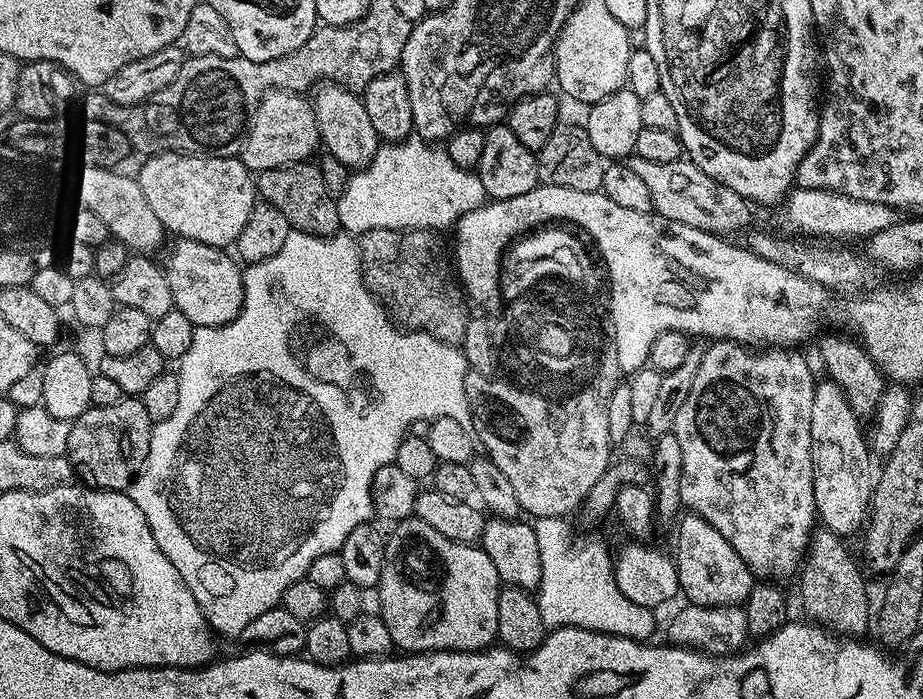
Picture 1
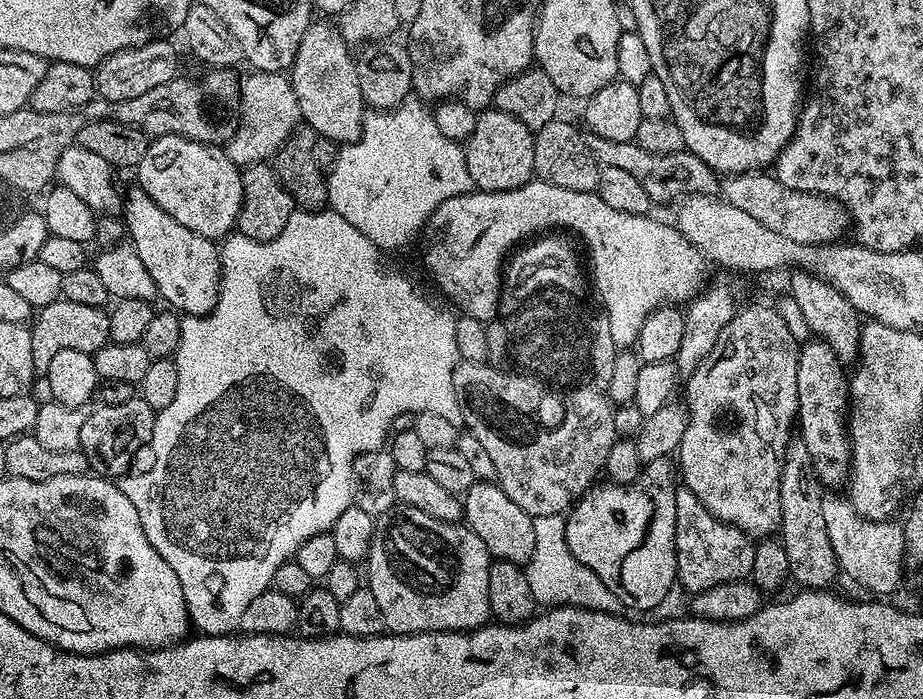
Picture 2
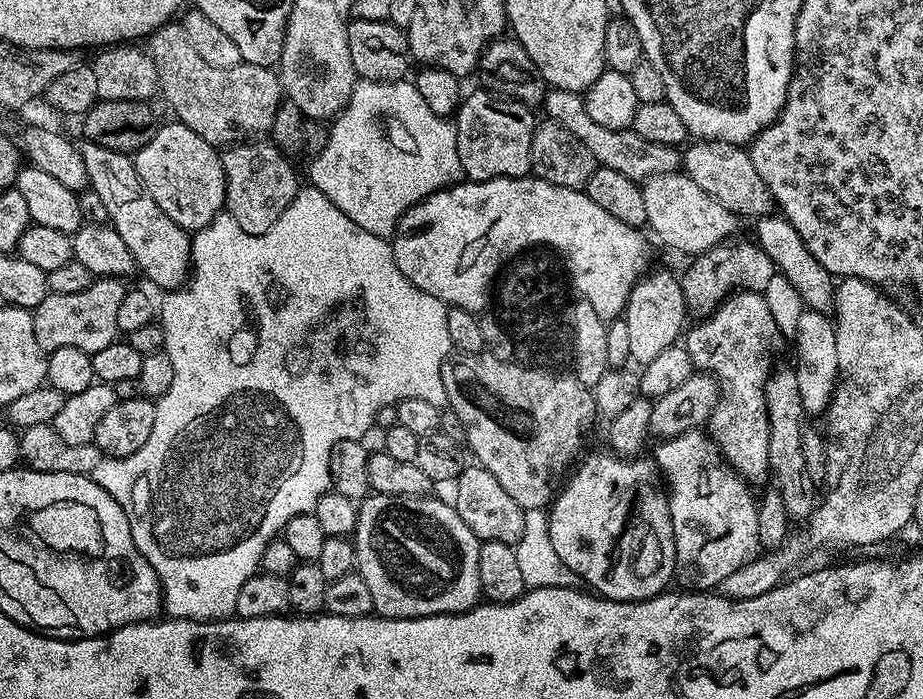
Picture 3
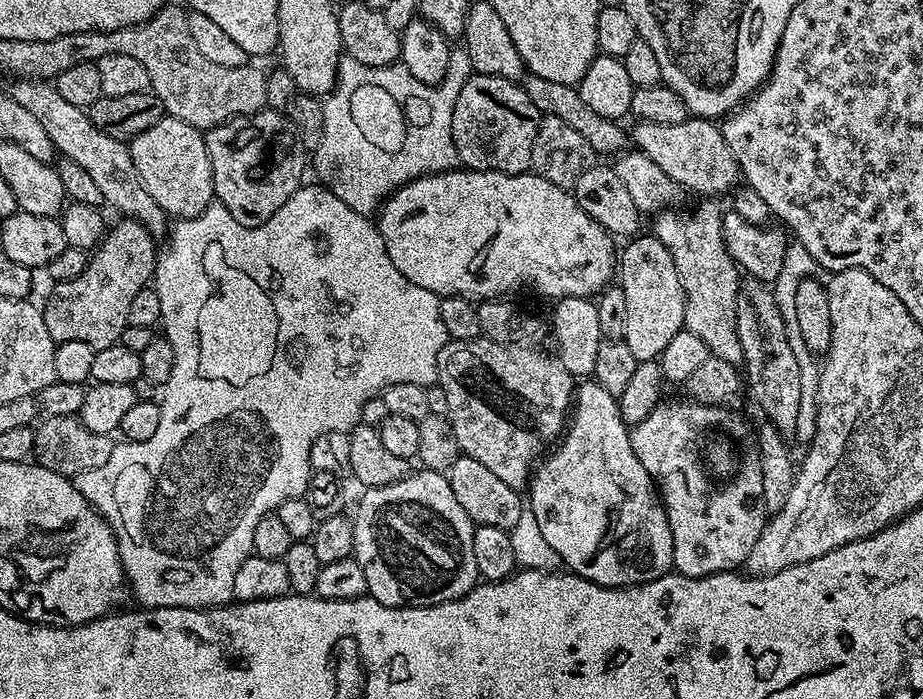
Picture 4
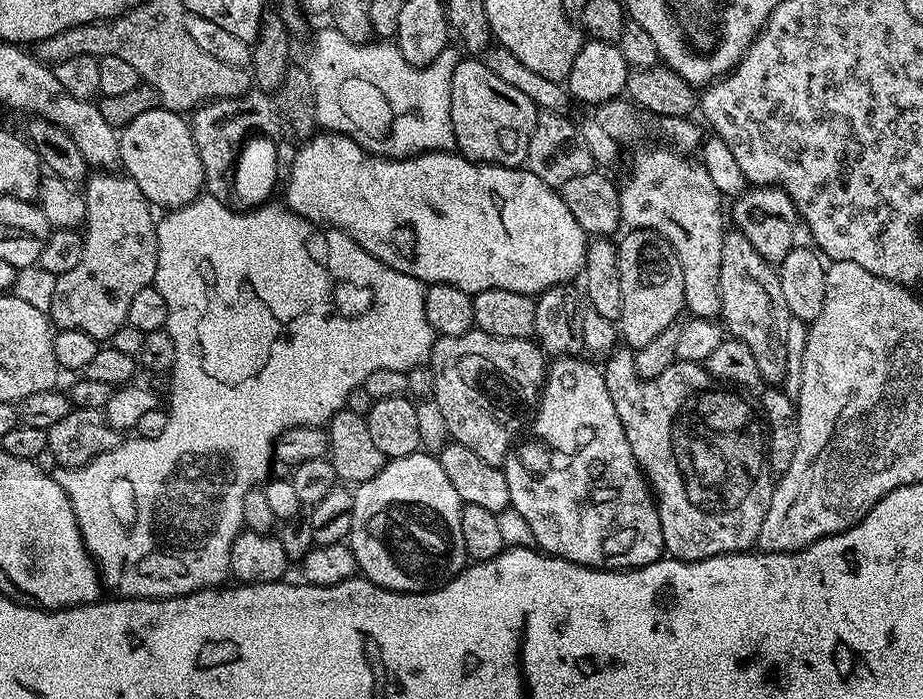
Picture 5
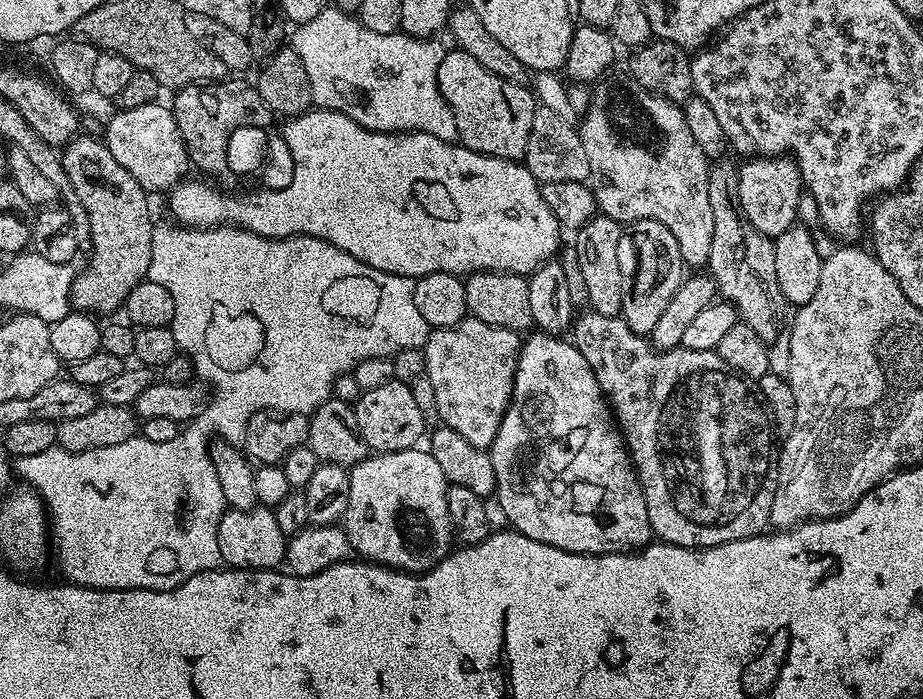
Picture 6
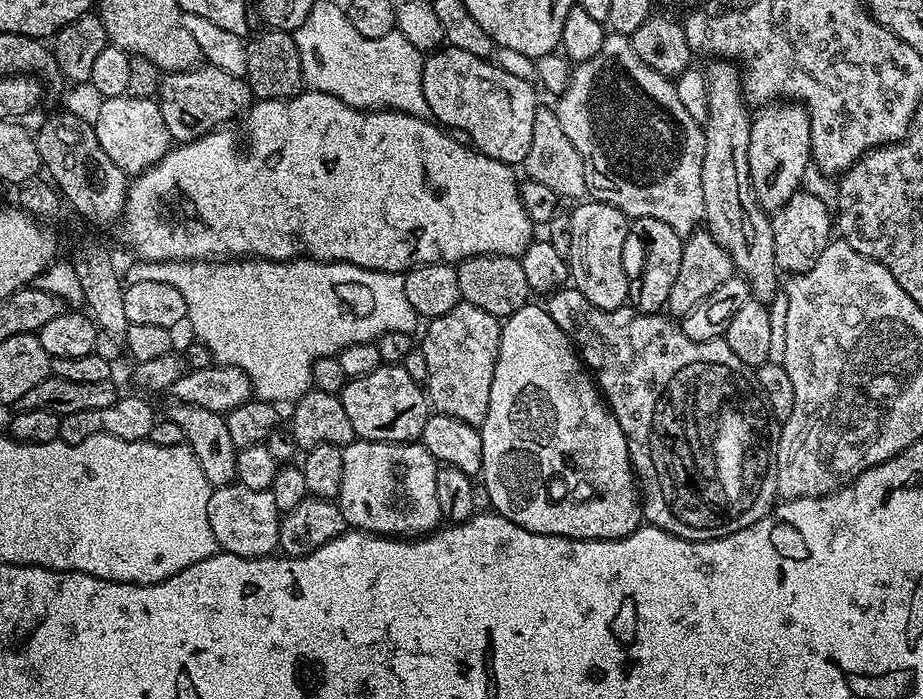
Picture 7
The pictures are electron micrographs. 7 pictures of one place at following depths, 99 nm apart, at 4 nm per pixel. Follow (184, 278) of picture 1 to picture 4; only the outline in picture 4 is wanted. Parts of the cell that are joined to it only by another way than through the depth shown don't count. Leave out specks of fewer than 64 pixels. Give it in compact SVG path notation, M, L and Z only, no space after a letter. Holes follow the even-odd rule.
M17 79L13 84L16 85L10 88L10 95L14 102L18 102L18 106L30 110L30 114L38 118L42 130L46 130L50 142L63 159L78 162L78 166L82 166L82 170L90 174L98 190L102 190L107 207L120 212L116 214L121 217L136 220L154 238L163 237L169 231L169 217L160 209L158 202L150 198L146 186L142 186L142 178L138 178L138 170L125 141L110 138L110 134L102 134L102 130L98 130L94 122L90 122L85 109L71 105L70 102L66 102L66 98L62 98L62 94L58 94L55 83Z

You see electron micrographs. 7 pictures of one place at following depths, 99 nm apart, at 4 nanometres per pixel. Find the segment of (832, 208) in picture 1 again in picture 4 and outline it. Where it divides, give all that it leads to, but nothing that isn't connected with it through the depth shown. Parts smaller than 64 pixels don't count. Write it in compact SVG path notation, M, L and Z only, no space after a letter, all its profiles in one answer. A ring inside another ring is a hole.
M690 116L680 123L639 121L634 126L630 132L633 145L685 191L692 190L698 196L714 198L729 193L737 185L740 178L737 160L726 145L723 129L715 121Z

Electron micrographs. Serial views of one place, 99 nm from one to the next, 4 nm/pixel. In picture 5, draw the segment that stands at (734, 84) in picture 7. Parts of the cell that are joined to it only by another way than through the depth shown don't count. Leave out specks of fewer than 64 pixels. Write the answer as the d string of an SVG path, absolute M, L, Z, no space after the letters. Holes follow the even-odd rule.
M725 231L722 242L720 283L720 316L729 337L746 342L758 365L761 381L768 386L781 383L786 374L786 336L794 325L790 306L782 294L779 271L769 264L746 239L746 234Z

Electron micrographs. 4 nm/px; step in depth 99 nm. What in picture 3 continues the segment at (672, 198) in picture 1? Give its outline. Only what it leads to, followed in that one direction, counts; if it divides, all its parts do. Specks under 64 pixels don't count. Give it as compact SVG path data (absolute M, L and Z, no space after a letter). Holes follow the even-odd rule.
M549 87L544 94L543 108L545 112L543 115L547 119L566 126L566 130L570 130L570 134L574 134L574 138L578 138L578 142L586 145L586 150L590 150L590 154L594 154L597 165L601 168L618 170L618 174L626 174L626 178L643 182L649 180L651 176L675 172L681 167L682 152L679 147L671 148L662 146L658 142L649 142L647 138L634 134L632 127L622 130L606 130L606 126L593 122L590 114L586 114L584 98L579 92Z

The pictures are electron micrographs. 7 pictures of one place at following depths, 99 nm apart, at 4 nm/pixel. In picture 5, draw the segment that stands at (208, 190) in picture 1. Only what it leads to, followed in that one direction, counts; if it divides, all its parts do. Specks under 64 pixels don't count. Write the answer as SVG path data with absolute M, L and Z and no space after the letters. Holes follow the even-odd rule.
M163 106L146 110L146 114L138 114L134 122L119 129L119 133L120 164L149 204L160 210L171 210L186 206L201 195L204 188L202 158L198 158L198 146L194 146L191 123L181 113Z

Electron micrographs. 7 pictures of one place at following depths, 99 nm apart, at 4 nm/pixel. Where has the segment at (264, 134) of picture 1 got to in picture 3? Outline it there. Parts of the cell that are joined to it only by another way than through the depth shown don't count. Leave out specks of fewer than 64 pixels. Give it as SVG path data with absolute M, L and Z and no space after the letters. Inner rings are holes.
M180 22L163 24L147 37L146 51L152 56L154 70L158 70L159 95L172 107L173 117L194 130L198 138L214 146L231 146L271 133L282 99L280 77L272 68L243 62L229 68L210 66L190 46Z

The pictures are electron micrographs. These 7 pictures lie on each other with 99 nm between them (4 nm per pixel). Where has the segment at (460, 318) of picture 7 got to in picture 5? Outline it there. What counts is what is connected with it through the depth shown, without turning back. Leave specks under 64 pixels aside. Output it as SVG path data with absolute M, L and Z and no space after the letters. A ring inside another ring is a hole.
M473 330L457 336L439 337L432 346L430 367L436 387L434 399L446 418L451 439L462 446L470 446L470 450L474 450L474 454L478 454L482 462L503 465L504 459L508 457L508 451L525 431L540 399L546 379L544 349L532 338L494 338L485 332Z

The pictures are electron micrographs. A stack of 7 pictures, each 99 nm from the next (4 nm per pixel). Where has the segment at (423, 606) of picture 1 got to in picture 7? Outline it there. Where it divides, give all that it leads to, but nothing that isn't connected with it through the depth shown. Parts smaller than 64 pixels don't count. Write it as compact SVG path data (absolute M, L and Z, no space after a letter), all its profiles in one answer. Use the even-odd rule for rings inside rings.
M357 438L352 443L343 445L343 449L342 486L338 503L349 529L371 532L373 536L420 538L441 527L442 513L434 487L438 462L425 450L423 444L377 444L375 440Z

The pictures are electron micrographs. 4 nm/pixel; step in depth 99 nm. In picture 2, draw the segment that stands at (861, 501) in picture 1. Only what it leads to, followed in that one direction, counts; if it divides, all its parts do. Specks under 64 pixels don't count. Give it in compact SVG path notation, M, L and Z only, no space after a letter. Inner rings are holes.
M808 338L799 345L798 351L798 432L799 443L806 446L812 459L812 468L816 471L816 479L825 489L839 489L849 479L852 470L852 442L848 439L848 418L850 411L850 380L844 376L845 365L830 350L828 343L819 338Z

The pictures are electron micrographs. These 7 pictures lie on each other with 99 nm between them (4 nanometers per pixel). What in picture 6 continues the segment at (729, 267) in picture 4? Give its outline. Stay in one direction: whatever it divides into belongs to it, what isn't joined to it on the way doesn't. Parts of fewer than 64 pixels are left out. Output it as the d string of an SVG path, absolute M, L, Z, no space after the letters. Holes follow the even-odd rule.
M627 74L611 76L601 79L591 89L591 91L593 90L592 101L589 102L588 109L585 112L583 109L582 119L578 124L582 146L586 150L586 158L590 158L590 187L592 193L596 195L596 207L603 215L609 216L612 220L617 220L622 226L631 226L636 220L662 222L662 226L666 226L666 230L670 230L670 234L674 234L674 238L678 238L678 250L682 250L682 258L685 265L692 270L703 269L710 258L710 238L714 234L714 206L710 206L710 190L708 189L710 157L704 153L702 146L698 146L698 142L694 142L689 128L686 127L686 118L681 105L672 104L666 98L646 90L646 86L638 86L638 82Z

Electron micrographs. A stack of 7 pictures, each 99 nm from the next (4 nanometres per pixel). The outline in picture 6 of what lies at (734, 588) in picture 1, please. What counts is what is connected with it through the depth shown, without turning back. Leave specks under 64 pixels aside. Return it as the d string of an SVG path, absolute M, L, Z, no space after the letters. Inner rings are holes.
M584 310L575 317L574 327L570 332L571 343L590 362L594 370L594 378L598 378L598 386L605 394L611 407L613 417L619 427L624 443L628 445L628 454L632 458L632 466L636 469L636 476L640 479L642 494L646 498L646 514L650 514L652 535L657 541L673 544L679 548L713 548L722 546L726 542L734 542L742 538L761 535L770 524L770 506L774 506L774 494L778 479L778 440L774 435L772 417L768 409L758 399L757 393L752 392L749 381L732 371L732 367L724 359L710 350L690 350L689 348L671 348L665 352L657 352L650 346L647 336L634 334L630 326L622 318L598 314L591 310Z

